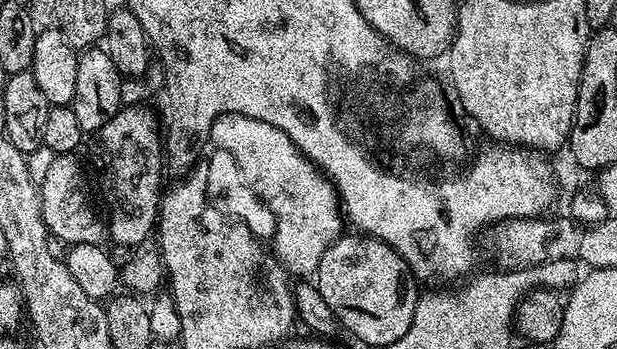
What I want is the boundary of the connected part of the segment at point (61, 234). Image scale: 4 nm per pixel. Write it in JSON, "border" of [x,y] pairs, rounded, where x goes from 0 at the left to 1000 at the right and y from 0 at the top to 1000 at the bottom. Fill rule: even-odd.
{"border":[[[122,441],[81,450],[83,473],[71,487],[70,516],[66,504],[62,530],[63,562],[70,570],[70,630],[76,639],[78,668],[91,691],[104,688],[109,705],[128,696],[165,702],[170,688],[170,642],[162,610],[159,619],[147,599],[147,573],[135,542],[135,481],[126,453]]]}

